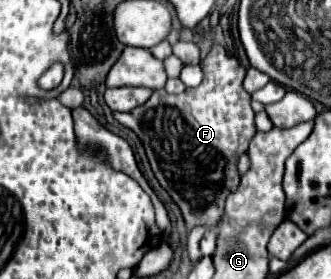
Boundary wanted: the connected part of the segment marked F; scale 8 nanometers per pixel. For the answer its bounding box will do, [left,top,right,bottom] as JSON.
[114,43,256,231]

